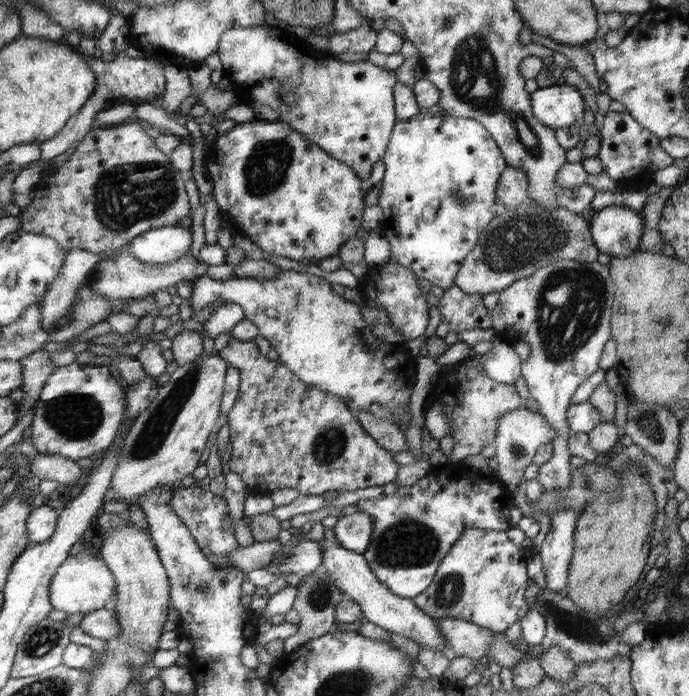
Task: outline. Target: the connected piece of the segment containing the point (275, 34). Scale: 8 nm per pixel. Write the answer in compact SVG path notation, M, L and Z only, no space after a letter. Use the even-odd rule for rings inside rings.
M236 26L224 31L217 50L223 78L228 78L240 101L250 106L268 106L278 112L278 120L326 150L332 157L350 165L360 177L369 180L372 168L381 163L398 122L395 111L397 72L372 61L343 62L326 51L315 49L306 40L283 27Z

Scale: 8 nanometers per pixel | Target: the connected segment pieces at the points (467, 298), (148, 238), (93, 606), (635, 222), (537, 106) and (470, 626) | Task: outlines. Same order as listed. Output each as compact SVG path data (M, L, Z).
M456 286L448 288L444 290L442 298L439 298L440 306L438 309L441 312L441 318L448 322L451 330L454 332L472 330L473 328L490 329L490 312L488 312L488 309L482 303L482 298L482 295L468 295Z
M168 226L144 232L132 239L129 252L140 262L161 265L178 260L191 252L192 229L186 226Z
M78 553L78 555L70 555L58 568L50 586L50 599L52 608L62 610L66 614L80 614L86 615L88 613L100 610L106 606L113 606L114 601L117 599L115 591L116 581L115 576L112 574L110 568L102 560L102 556L92 556L91 554Z
M608 206L591 212L592 236L599 252L626 258L639 250L643 216L624 206Z
M556 84L531 94L531 111L544 126L569 127L583 118L586 101L576 87Z
M438 619L438 627L454 657L467 657L472 662L488 654L494 632L476 624L456 619Z

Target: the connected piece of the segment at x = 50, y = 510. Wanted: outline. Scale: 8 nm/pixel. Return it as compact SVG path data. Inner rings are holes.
M47 502L33 507L26 521L29 542L35 545L48 540L54 534L58 517L58 505Z

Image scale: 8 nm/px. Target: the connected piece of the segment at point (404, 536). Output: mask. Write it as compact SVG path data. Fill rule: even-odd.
M441 461L440 464L433 464L427 475L414 484L399 486L393 494L363 499L355 504L358 512L369 514L373 520L372 534L364 558L376 578L396 596L413 599L431 586L440 561L465 530L480 528L486 531L507 531L510 528L510 508L514 506L512 493L500 482L478 478L478 474L473 474L462 463Z

